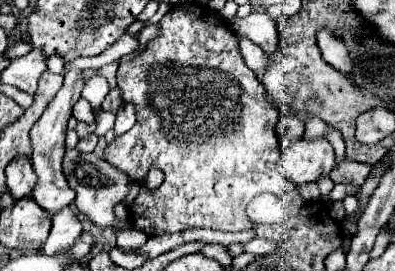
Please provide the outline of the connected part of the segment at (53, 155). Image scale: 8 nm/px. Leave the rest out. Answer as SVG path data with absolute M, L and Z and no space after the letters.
M76 69L68 71L64 75L62 89L58 91L54 101L48 105L48 109L42 113L42 117L36 121L36 125L30 131L30 139L32 139L32 165L34 165L34 173L38 175L38 183L32 189L32 199L42 209L46 209L50 215L56 215L66 205L72 205L74 197L76 197L76 193L68 187L66 177L62 173L62 157L64 157L66 125L68 125L68 119L72 117L72 107L80 99L82 89L84 89L84 81L80 77L80 71L76 71Z

